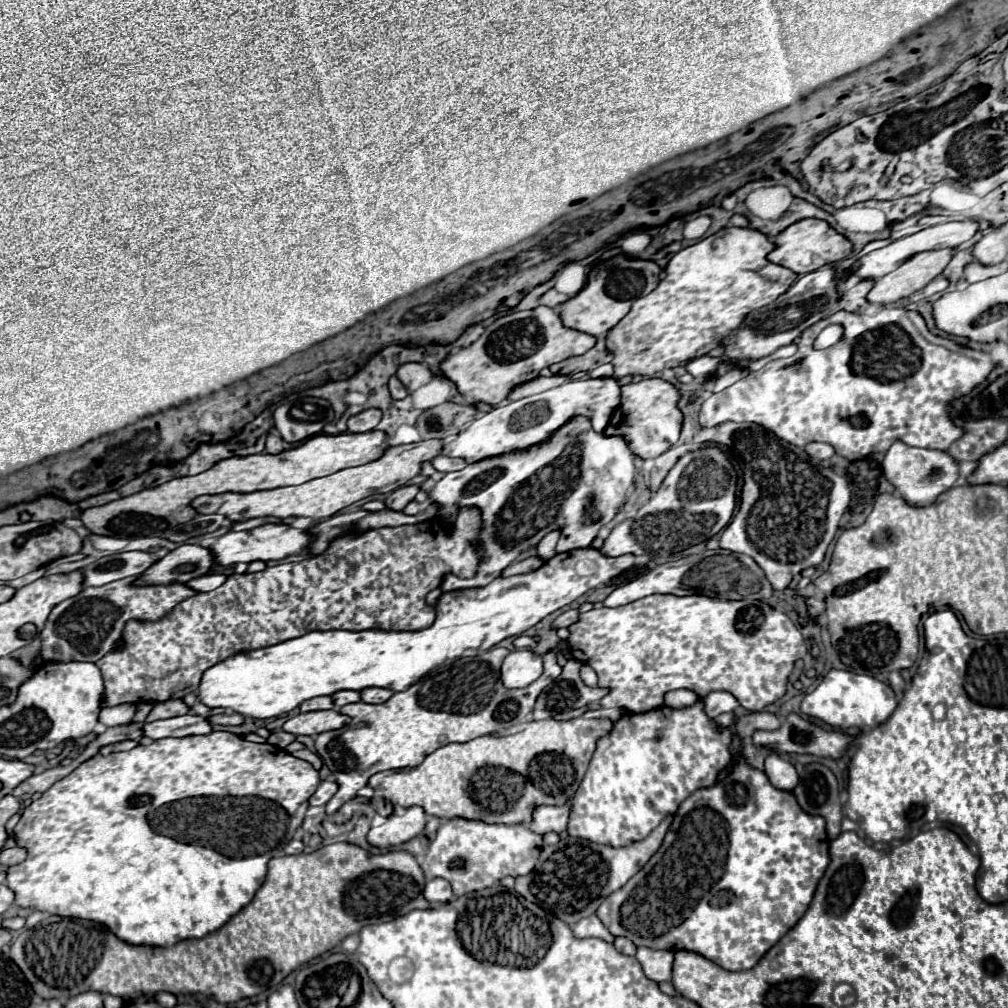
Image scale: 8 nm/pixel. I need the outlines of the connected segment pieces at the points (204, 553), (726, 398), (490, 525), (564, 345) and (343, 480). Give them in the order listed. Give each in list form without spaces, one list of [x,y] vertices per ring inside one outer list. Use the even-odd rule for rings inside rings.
[[[177,546],[161,560],[151,564],[143,574],[133,582],[135,586],[151,586],[151,584],[185,584],[193,578],[199,578],[211,570],[209,550],[201,546]]]
[[[885,306],[881,312],[877,312],[877,314],[873,314],[873,316],[869,316],[869,314],[851,314],[851,312],[843,312],[843,310],[841,310],[841,312],[825,318],[825,320],[819,320],[819,322],[813,324],[811,328],[807,328],[807,330],[801,334],[799,350],[797,350],[795,356],[791,356],[791,358],[781,358],[781,360],[771,360],[771,362],[767,362],[759,372],[749,372],[743,380],[735,382],[733,386],[725,388],[723,392],[711,394],[711,396],[703,402],[703,406],[701,406],[699,422],[701,422],[701,426],[717,426],[717,424],[727,422],[727,420],[733,420],[733,422],[755,422],[755,424],[771,430],[777,438],[781,438],[781,440],[785,440],[785,442],[789,442],[789,444],[793,444],[793,446],[799,446],[799,448],[807,446],[809,442],[827,442],[827,444],[831,444],[831,446],[835,448],[835,454],[839,454],[839,456],[843,456],[843,458],[847,458],[847,460],[861,460],[861,458],[865,458],[865,456],[869,456],[869,454],[875,454],[875,452],[887,452],[889,446],[891,446],[893,442],[897,442],[897,440],[901,440],[901,442],[905,442],[905,444],[909,444],[909,446],[931,448],[931,450],[947,450],[949,444],[951,444],[953,440],[957,440],[957,436],[961,436],[961,430],[949,420],[949,406],[947,406],[949,400],[951,400],[951,398],[957,398],[957,396],[963,396],[963,394],[967,394],[973,386],[981,384],[993,368],[995,368],[995,362],[989,358],[989,354],[979,352],[979,350],[965,348],[965,346],[961,346],[961,344],[949,340],[949,338],[931,334],[929,328],[927,328],[927,324],[925,324],[925,320],[923,320],[923,316],[921,316],[917,310]],[[837,322],[843,324],[843,328],[845,328],[843,340],[841,340],[837,346],[829,348],[829,350],[815,350],[815,348],[813,348],[813,340],[817,338],[817,334],[819,334],[825,326],[837,324]],[[915,336],[923,336],[923,340],[927,340],[927,342],[917,342]]]
[[[573,416],[541,444],[491,456],[445,474],[429,492],[431,502],[439,504],[439,516],[453,522],[457,508],[477,506],[483,512],[485,524],[479,536],[483,560],[479,562],[477,574],[471,580],[447,574],[441,590],[453,592],[487,586],[555,528],[563,530],[557,552],[591,546],[599,528],[608,524],[625,502],[625,492],[633,480],[635,458],[625,440],[621,436],[597,434],[585,416]],[[589,509],[593,509],[597,519],[589,520]]]
[[[537,306],[533,310],[509,312],[497,318],[471,346],[449,354],[441,362],[441,370],[445,378],[455,382],[461,396],[469,398],[475,404],[487,402],[491,406],[497,406],[515,386],[537,378],[539,370],[565,358],[585,354],[593,348],[593,344],[593,336],[565,328],[555,308]]]
[[[425,440],[405,446],[389,446],[381,458],[367,462],[363,466],[353,466],[339,470],[335,474],[309,480],[299,486],[285,486],[275,490],[263,490],[263,492],[251,492],[251,494],[213,494],[213,496],[199,496],[195,500],[197,514],[223,514],[231,522],[243,522],[259,516],[275,516],[275,518],[297,518],[307,516],[313,520],[325,520],[343,510],[345,506],[359,502],[363,498],[389,494],[401,486],[405,486],[413,476],[421,472],[421,464],[425,460],[433,460],[437,454],[441,454],[441,440]]]

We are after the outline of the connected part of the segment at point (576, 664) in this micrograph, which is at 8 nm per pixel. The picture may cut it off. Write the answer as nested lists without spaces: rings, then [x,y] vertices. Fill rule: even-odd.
[[[569,658],[563,666],[563,672],[539,694],[535,708],[533,708],[533,720],[547,718],[547,712],[561,712],[567,708],[583,708],[591,702],[601,700],[609,688],[589,688],[579,678],[581,662],[575,658]]]

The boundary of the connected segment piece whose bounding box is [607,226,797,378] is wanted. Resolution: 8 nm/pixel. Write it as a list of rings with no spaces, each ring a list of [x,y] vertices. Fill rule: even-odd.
[[[735,226],[721,228],[719,232],[699,240],[697,244],[679,250],[665,266],[665,278],[659,282],[659,286],[651,294],[637,298],[629,314],[609,332],[607,348],[609,352],[613,352],[613,376],[653,376],[655,372],[665,368],[685,366],[693,358],[699,358],[717,348],[719,340],[737,330],[741,326],[741,320],[745,320],[745,316],[753,308],[771,304],[781,292],[785,292],[785,288],[789,288],[789,284],[793,284],[793,280],[797,280],[795,272],[789,272],[787,268],[781,268],[779,264],[767,260],[767,254],[771,250],[771,238],[753,228]]]

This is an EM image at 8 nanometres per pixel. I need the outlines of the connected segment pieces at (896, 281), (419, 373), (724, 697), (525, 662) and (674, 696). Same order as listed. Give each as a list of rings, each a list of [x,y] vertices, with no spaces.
[[[931,250],[919,252],[903,262],[897,270],[889,272],[873,284],[867,294],[867,300],[873,304],[891,304],[901,298],[911,296],[913,292],[925,288],[933,278],[937,278],[951,260],[951,250]]]
[[[407,362],[407,364],[401,364],[401,366],[399,366],[397,378],[403,382],[403,386],[405,386],[409,392],[415,392],[415,390],[421,388],[423,384],[431,382],[433,374],[431,374],[431,370],[429,370],[425,364]]]
[[[711,692],[711,694],[705,696],[705,712],[711,718],[715,718],[715,716],[719,716],[723,712],[731,712],[737,706],[739,706],[737,698],[733,694],[729,694],[729,692]]]
[[[513,650],[501,666],[505,688],[525,688],[543,674],[543,658],[531,650]]]
[[[685,688],[669,690],[663,696],[663,702],[665,702],[665,706],[671,706],[671,708],[685,708],[685,706],[697,702],[697,694],[693,690],[685,690]]]

